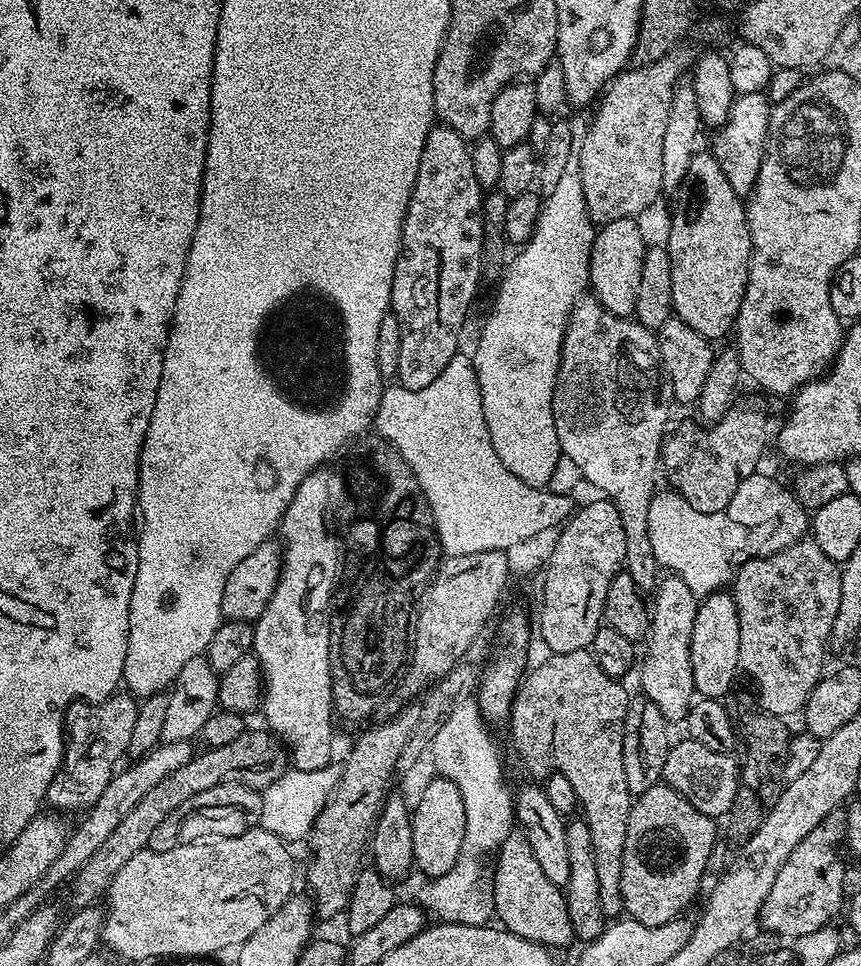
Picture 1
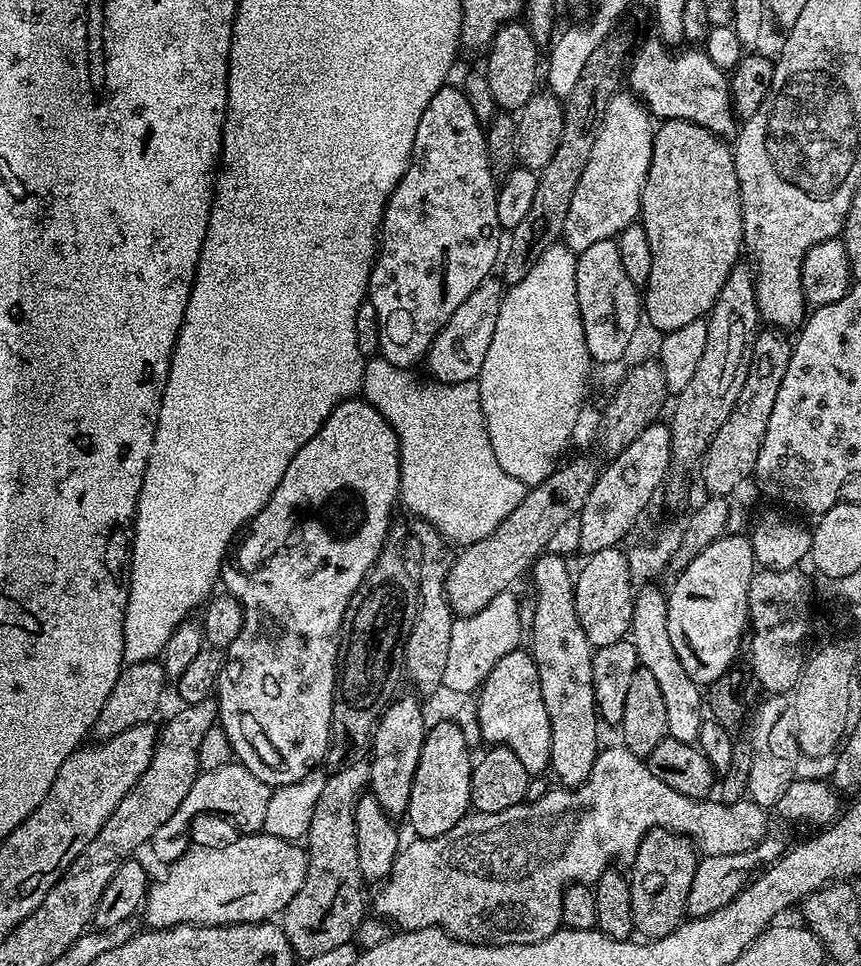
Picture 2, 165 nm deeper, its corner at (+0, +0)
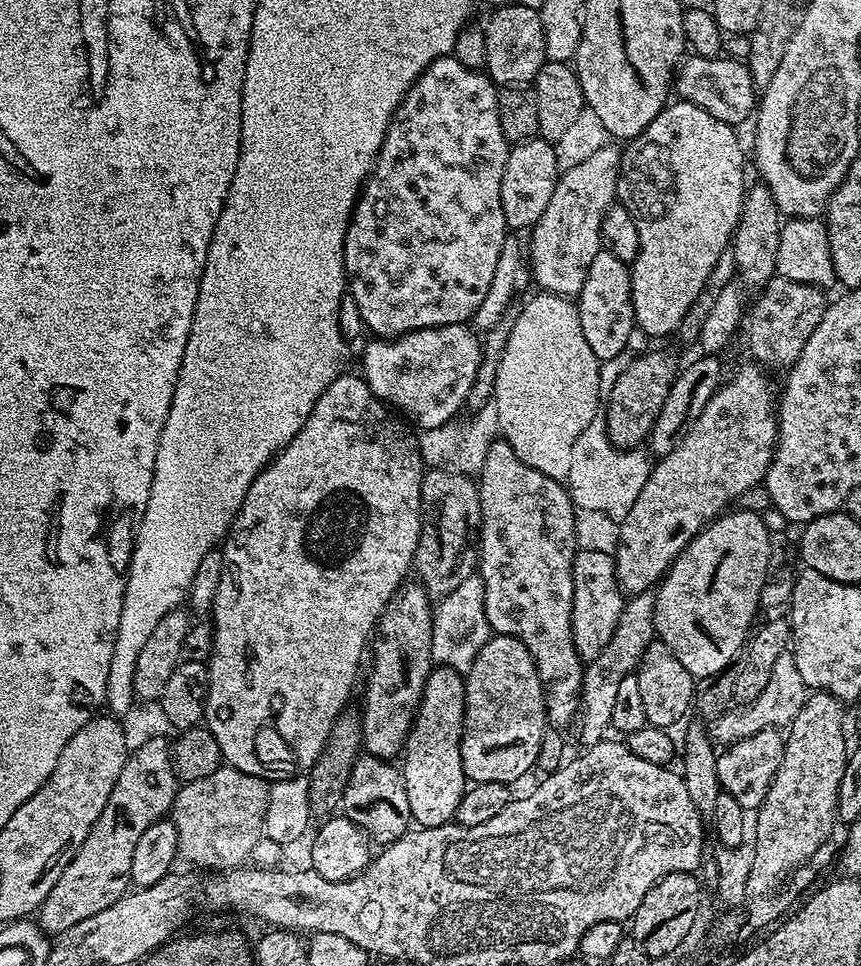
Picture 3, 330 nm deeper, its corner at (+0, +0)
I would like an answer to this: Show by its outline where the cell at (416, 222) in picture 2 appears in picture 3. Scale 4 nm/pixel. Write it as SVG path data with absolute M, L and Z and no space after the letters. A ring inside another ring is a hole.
M449 54L438 58L410 86L404 95L404 101L392 116L386 130L386 138L380 147L367 180L364 182L360 199L352 212L352 221L344 239L344 279L346 292L358 306L358 314L363 327L376 338L397 338L408 332L421 331L423 328L444 327L447 324L463 324L471 321L475 312L482 305L486 292L493 281L497 269L499 254L502 253L503 239L510 229L502 214L502 170L506 166L508 139L502 134L498 122L498 88L491 76L483 71L468 69Z

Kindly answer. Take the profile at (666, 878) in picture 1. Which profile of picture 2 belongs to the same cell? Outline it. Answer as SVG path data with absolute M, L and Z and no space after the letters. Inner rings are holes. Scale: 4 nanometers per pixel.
M656 830L640 843L640 851L630 864L630 887L632 921L636 932L644 935L641 937L661 940L684 923L697 863L698 852L692 841L686 836L677 836L675 832Z

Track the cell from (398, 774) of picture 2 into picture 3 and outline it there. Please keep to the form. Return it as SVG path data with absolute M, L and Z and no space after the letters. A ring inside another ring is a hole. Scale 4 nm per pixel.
M405 582L385 606L374 629L374 643L370 648L372 669L364 684L364 708L360 717L363 751L369 756L392 762L403 753L404 743L416 720L426 678L434 667L431 654L433 611L428 591L419 582Z

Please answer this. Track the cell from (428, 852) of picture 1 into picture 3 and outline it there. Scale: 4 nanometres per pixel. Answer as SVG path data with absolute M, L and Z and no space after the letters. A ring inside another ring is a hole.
M433 667L432 673L426 678L426 686L416 711L416 720L408 735L408 741L404 743L402 771L406 798L410 798L412 819L421 828L441 828L443 824L453 823L458 810L458 802L462 802L466 791L466 777L460 749L464 733L464 681L465 677L454 669Z

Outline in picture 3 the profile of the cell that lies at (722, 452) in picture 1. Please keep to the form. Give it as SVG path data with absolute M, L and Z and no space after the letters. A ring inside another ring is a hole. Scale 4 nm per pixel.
M775 275L759 289L758 295L756 305L753 308L751 305L746 316L748 348L756 355L753 356L755 363L765 369L787 370L802 354L802 346L806 346L810 334L814 334L818 322L822 322L826 307L825 293L809 284L790 282L790 278Z

